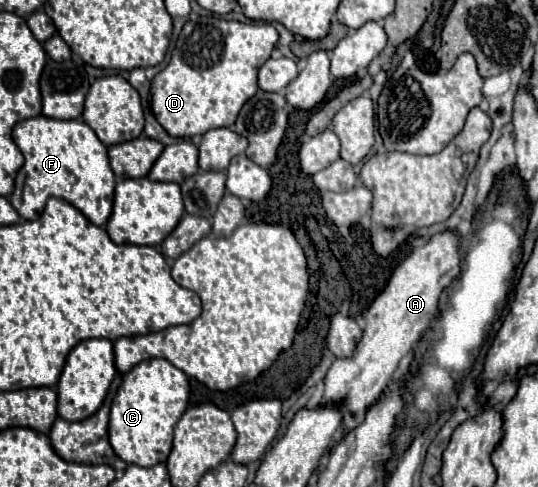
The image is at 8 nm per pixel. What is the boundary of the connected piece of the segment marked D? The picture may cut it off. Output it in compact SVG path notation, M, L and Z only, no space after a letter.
M218 16L186 22L168 66L152 80L152 112L174 138L190 138L212 128L232 128L242 104L254 96L260 66L270 58L278 32L272 24L242 24Z

